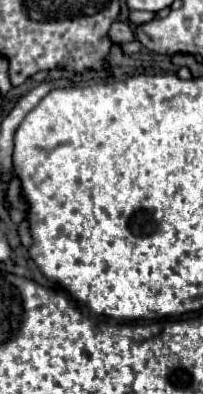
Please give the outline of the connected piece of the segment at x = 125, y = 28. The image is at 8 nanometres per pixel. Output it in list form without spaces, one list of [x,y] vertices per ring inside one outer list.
[[[116,21],[109,30],[109,37],[114,43],[131,42],[134,39],[134,31],[129,22]]]

